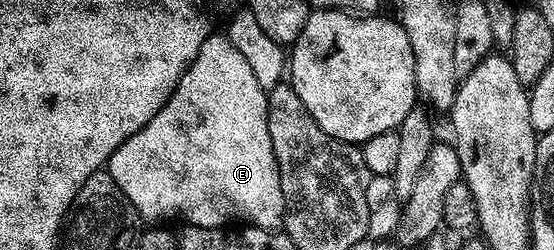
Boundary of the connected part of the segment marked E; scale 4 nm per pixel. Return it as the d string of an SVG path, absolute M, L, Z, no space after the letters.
M214 32L203 40L203 48L199 48L199 56L187 68L187 72L179 80L175 92L163 104L163 108L146 126L135 136L131 136L109 157L107 169L109 175L123 188L123 196L135 204L135 208L140 212L142 219L149 224L157 224L160 218L177 218L181 217L182 223L190 226L211 226L214 228L225 228L230 224L248 224L258 226L264 230L277 230L282 225L285 217L285 197L283 188L279 184L279 168L277 167L277 157L271 148L271 132L267 128L267 116L269 115L269 96L266 90L261 87L259 80L255 80L255 72L251 72L247 59L231 44L231 40L224 33Z

